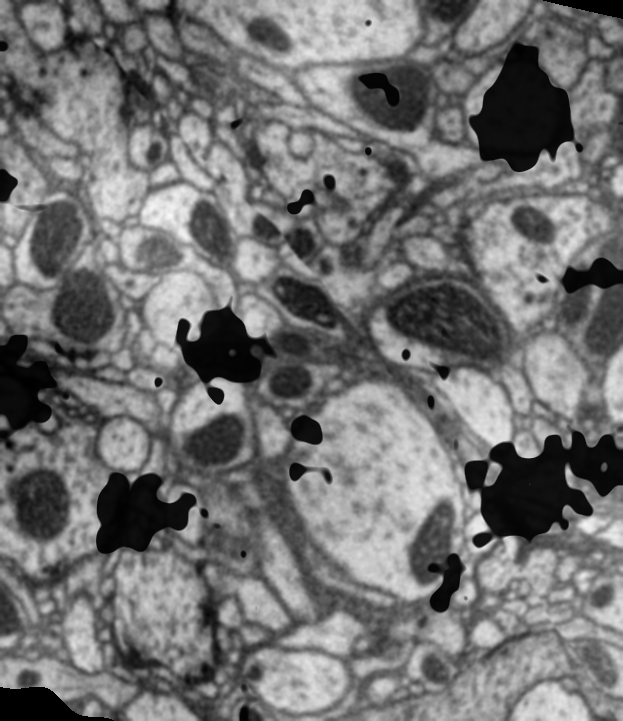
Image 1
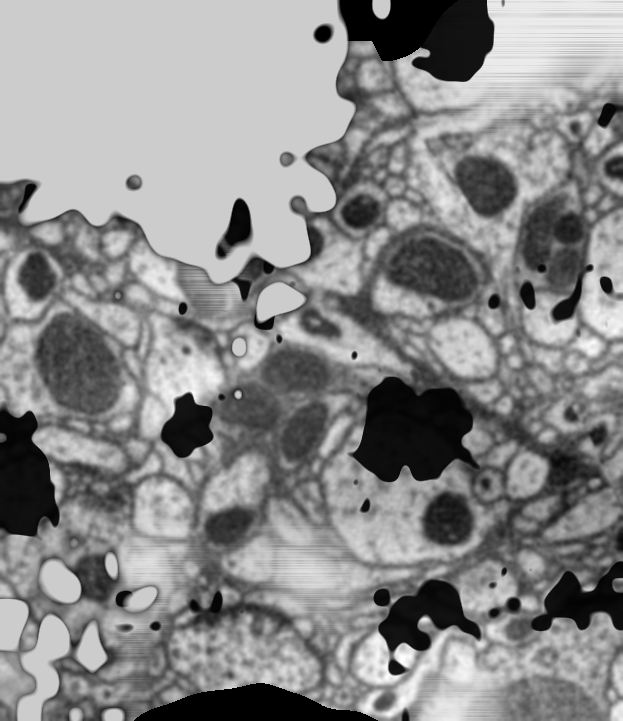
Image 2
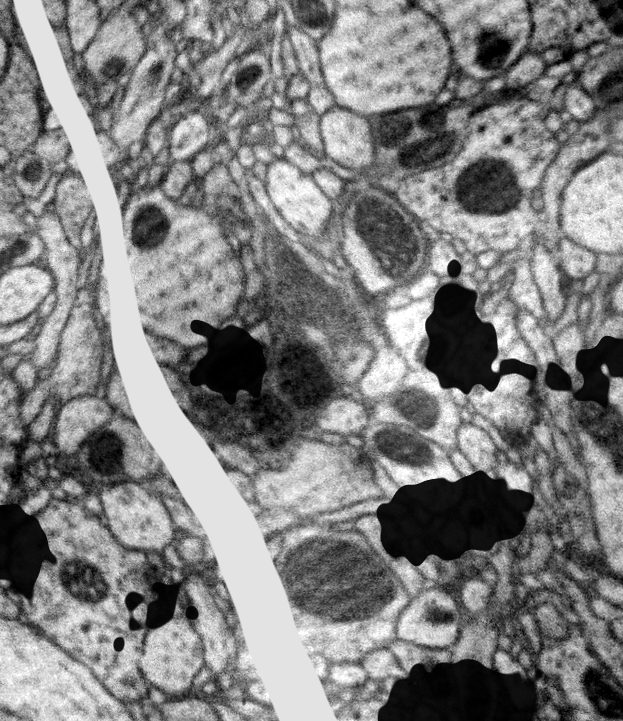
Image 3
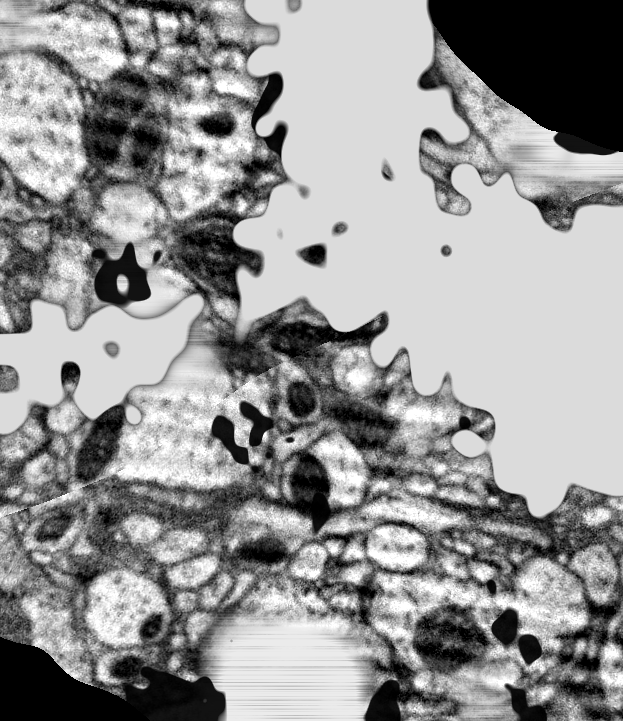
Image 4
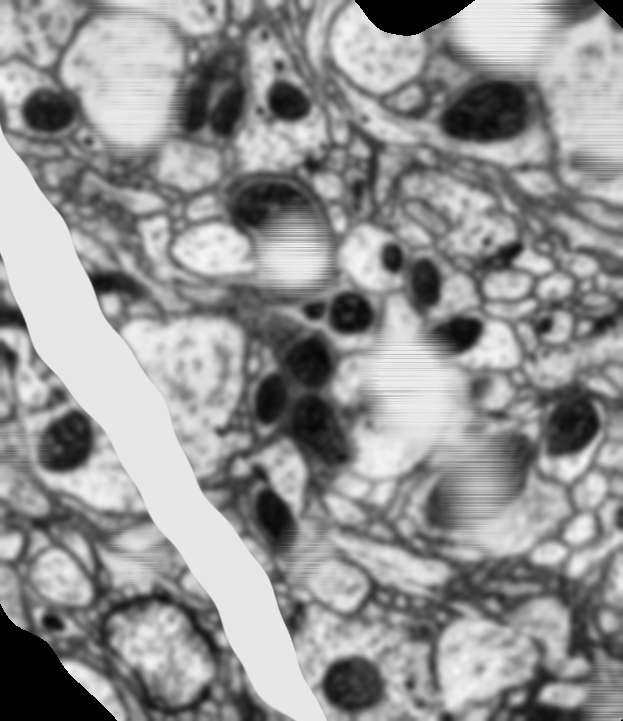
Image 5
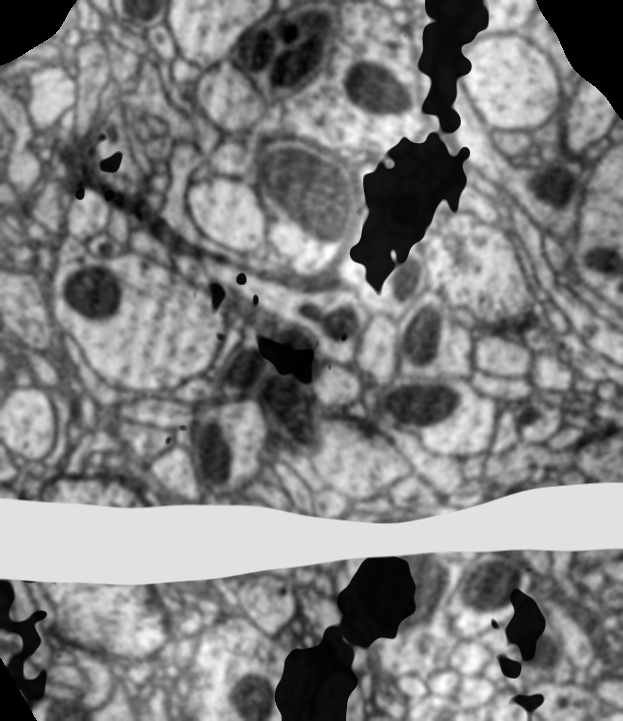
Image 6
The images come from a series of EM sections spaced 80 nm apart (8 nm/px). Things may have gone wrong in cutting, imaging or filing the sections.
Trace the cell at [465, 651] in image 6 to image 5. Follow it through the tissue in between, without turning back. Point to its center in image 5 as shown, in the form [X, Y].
[589, 493]

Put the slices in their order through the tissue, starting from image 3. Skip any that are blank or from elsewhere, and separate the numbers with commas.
3, 2, 6, 5, 1, 4

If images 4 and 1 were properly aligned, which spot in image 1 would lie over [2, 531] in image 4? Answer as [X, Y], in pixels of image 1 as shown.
[464, 680]

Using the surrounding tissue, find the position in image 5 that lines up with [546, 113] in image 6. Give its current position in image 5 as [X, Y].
[415, 54]

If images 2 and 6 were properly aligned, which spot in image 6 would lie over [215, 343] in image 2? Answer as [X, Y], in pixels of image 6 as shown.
[355, 420]

